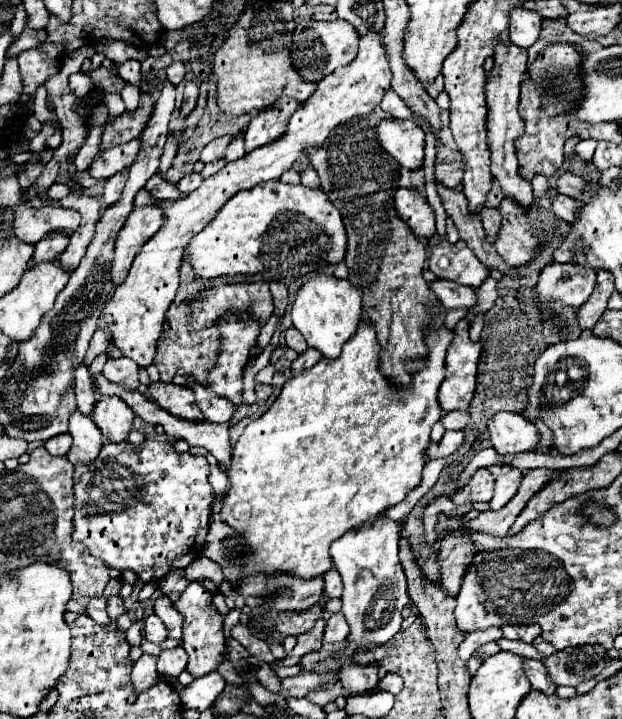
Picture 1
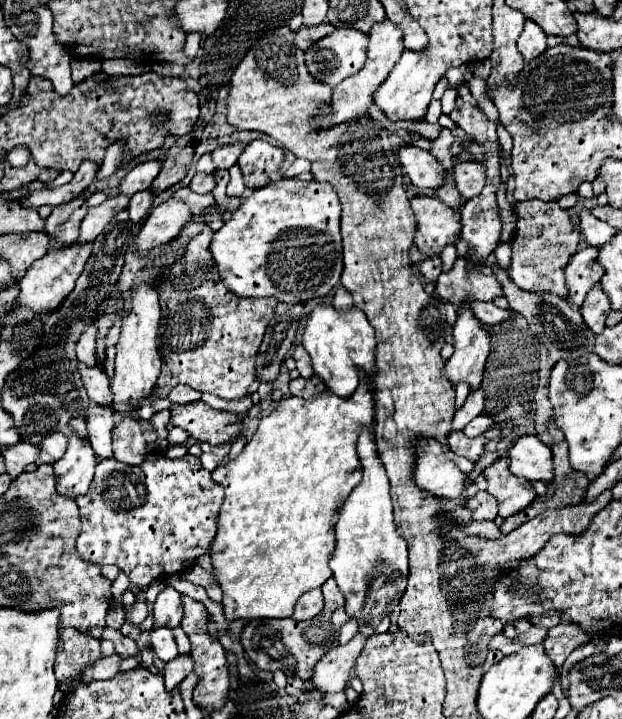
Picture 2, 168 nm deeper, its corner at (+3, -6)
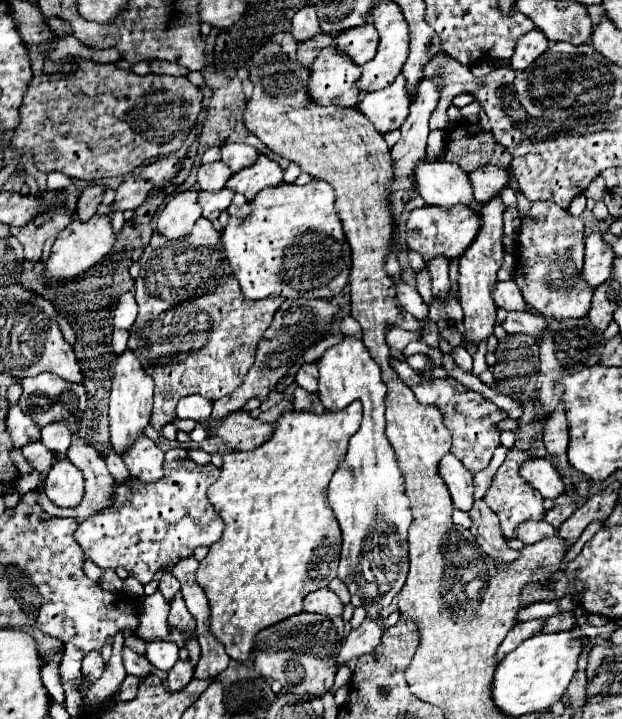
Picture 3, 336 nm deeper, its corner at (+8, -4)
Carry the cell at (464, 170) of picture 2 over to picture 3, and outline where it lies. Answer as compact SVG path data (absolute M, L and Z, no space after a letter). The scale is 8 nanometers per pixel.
M484 165L470 173L470 181L476 201L488 203L490 197L498 197L506 187L510 187L510 171L494 165Z

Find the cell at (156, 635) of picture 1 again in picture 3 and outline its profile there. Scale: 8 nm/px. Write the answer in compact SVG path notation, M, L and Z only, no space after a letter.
M152 641L148 643L148 661L160 669L160 671L170 671L172 665L178 661L178 645L172 641Z

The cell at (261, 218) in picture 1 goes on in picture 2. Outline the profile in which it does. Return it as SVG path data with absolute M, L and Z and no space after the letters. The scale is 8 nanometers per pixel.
M279 179L261 189L247 193L231 219L215 231L209 251L213 263L225 287L239 297L277 297L285 303L305 303L315 297L325 297L337 283L343 271L341 255L341 233L339 233L339 197L329 183L319 181L299 181L299 179Z

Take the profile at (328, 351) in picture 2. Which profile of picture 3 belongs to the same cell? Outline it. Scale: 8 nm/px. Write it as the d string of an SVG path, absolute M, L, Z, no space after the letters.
M344 337L342 343L330 347L318 361L320 369L320 387L318 397L326 411L340 411L346 409L352 401L360 401L364 407L364 417L360 429L352 435L348 451L338 465L330 485L328 485L328 499L334 509L334 515L342 529L342 555L340 555L340 567L338 577L348 585L348 591L352 595L354 607L364 607L368 611L368 617L376 619L384 607L390 605L390 601L400 593L404 587L406 575L408 575L408 527L412 523L412 511L408 495L404 493L404 475L400 473L400 467L396 465L396 453L384 433L384 411L386 411L386 385L380 379L380 367L372 361L362 341Z

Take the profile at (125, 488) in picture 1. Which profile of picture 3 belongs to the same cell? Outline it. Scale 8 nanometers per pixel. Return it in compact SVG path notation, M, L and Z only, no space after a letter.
M194 461L164 463L164 479L144 483L136 477L128 485L116 485L116 503L86 521L80 521L74 537L86 557L100 569L124 567L142 585L152 581L160 567L170 567L190 557L196 547L210 547L224 531L222 519L206 497L206 489L220 477L214 465L196 465Z

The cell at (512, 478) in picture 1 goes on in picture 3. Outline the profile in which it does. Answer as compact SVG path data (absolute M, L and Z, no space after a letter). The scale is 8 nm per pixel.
M510 449L508 455L506 455L506 461L500 465L494 481L492 481L492 487L488 489L484 501L486 505L498 515L500 519L500 525L502 525L502 531L504 531L504 537L506 539L516 539L516 529L518 525L522 525L524 521L542 521L546 509L542 505L542 497L540 493L536 493L536 489L532 489L532 485L528 485L522 477L520 477L520 465L524 465L524 461L532 459L534 455L530 455L528 451L522 451L522 449Z

